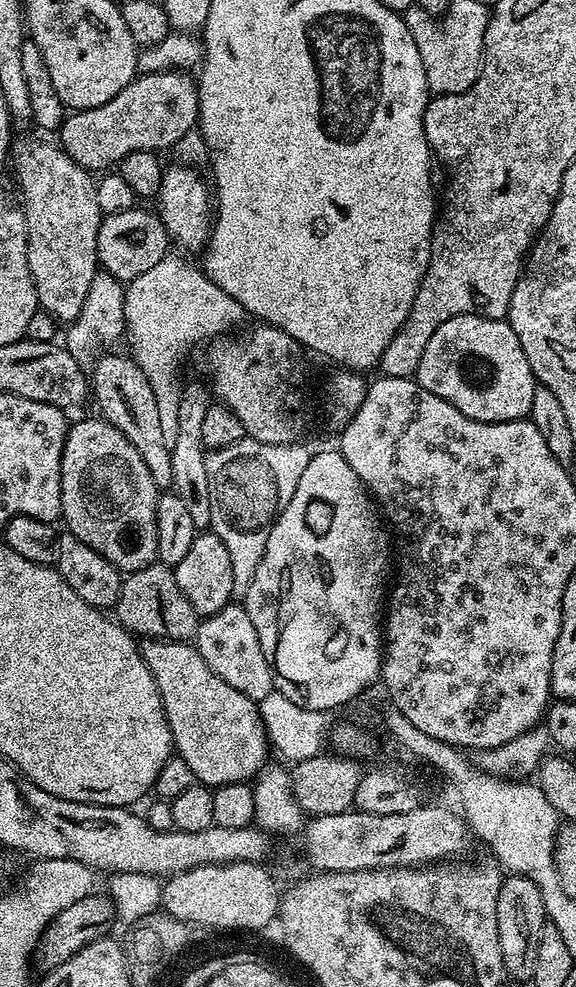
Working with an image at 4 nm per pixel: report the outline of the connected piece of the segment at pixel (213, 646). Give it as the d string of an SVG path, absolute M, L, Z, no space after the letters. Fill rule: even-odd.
M229 602L213 616L203 617L196 631L194 647L202 658L206 658L206 666L210 666L226 686L234 686L238 694L246 694L246 698L259 702L274 691L272 665L266 654L262 654L258 630L254 630L254 622L250 622L250 614L246 614L243 603Z

